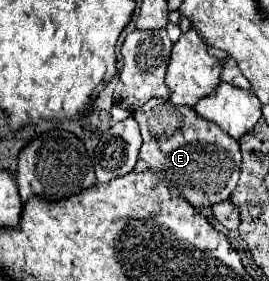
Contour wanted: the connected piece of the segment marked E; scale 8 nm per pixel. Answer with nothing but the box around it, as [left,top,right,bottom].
[134,99,240,209]

